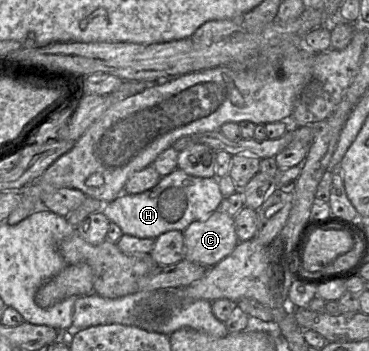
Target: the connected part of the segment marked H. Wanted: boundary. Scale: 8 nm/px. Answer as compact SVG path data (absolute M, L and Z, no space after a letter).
M176 168L161 177L152 189L139 194L123 192L115 200L104 203L101 211L121 228L123 234L156 239L167 231L183 231L190 223L207 219L218 209L223 198L217 177L194 177Z

